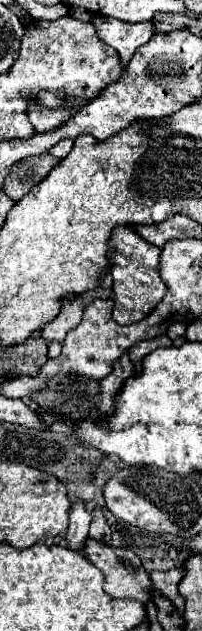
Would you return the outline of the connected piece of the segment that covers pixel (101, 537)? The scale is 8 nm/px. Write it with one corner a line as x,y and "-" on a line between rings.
92,501
86,503
86,509
88,509
88,513
92,515
90,537
96,539
96,541
100,541
100,543
110,543
110,535
112,535
112,531
110,531
110,527
108,527
106,519
104,519
102,509
100,509
96,503
92,503

